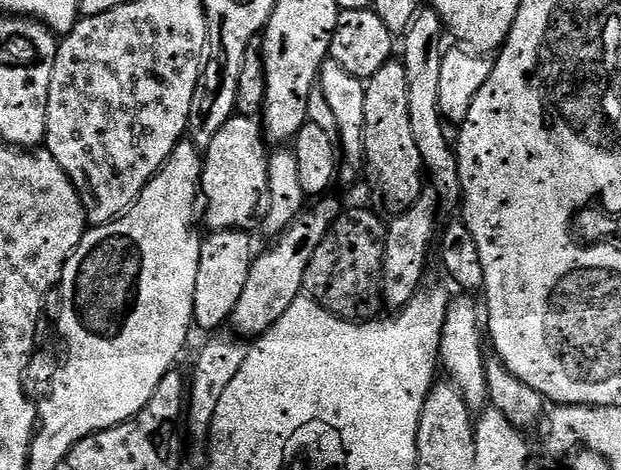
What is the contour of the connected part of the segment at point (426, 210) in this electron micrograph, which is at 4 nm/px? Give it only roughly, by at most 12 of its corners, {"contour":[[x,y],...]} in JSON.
{"contour":[[434,188],[388,221],[383,300],[400,310],[423,288],[438,235]]}

